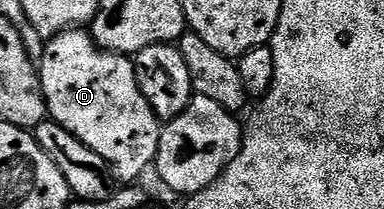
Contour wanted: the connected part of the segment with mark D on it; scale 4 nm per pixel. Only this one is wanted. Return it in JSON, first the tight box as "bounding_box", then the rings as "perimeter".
{"bounding_box":[38,28,163,184],"perimeter":[[[82,28],[61,30],[46,42],[40,61],[38,75],[42,81],[42,91],[46,97],[46,109],[56,124],[63,126],[76,140],[88,144],[100,160],[110,166],[115,179],[122,184],[134,184],[146,169],[155,165],[163,123],[152,112],[140,84],[136,80],[134,63],[125,54],[114,54],[102,50],[94,43],[93,33]]]}

